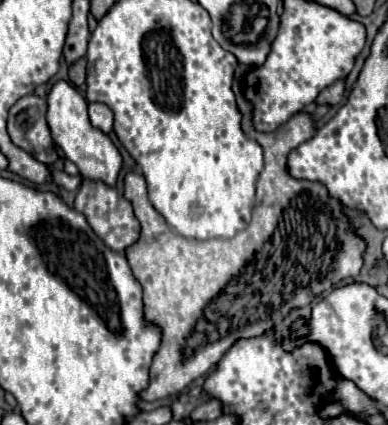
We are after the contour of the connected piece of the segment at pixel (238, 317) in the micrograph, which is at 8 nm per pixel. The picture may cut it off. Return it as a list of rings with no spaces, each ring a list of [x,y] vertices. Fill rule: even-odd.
[[[247,101],[239,103],[239,113],[243,115],[241,127],[245,135],[249,139],[255,139],[263,147],[265,165],[257,179],[255,199],[255,207],[261,207],[261,211],[255,209],[251,225],[245,231],[237,233],[233,239],[195,241],[177,235],[173,229],[169,229],[165,219],[161,219],[161,215],[151,205],[145,177],[141,173],[127,173],[123,179],[125,199],[133,205],[135,217],[141,225],[139,239],[125,249],[125,257],[133,269],[135,279],[143,287],[145,321],[161,329],[161,347],[155,353],[149,369],[151,381],[147,389],[139,393],[141,401],[157,401],[181,393],[195,379],[203,377],[221,359],[221,355],[231,347],[235,339],[261,335],[263,331],[277,327],[293,307],[303,307],[311,303],[313,297],[321,291],[331,289],[345,277],[357,275],[363,265],[365,243],[363,239],[353,235],[349,221],[343,215],[341,203],[329,197],[325,185],[313,181],[297,181],[285,171],[289,151],[313,135],[311,117],[307,113],[299,113],[271,133],[259,133],[253,129],[251,105]]]

